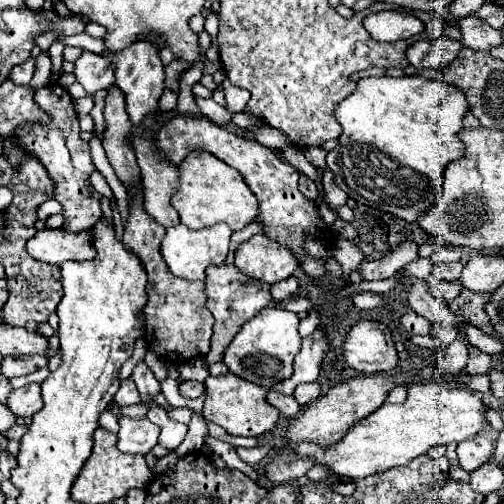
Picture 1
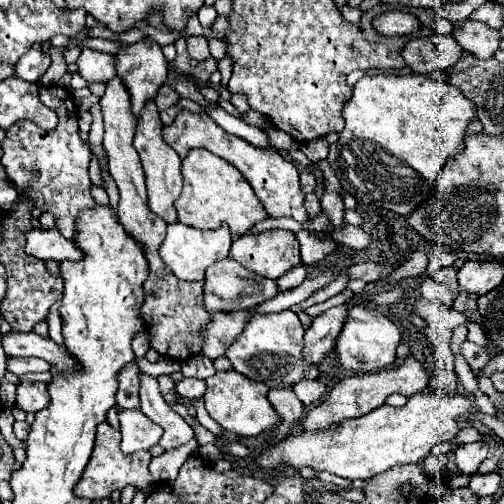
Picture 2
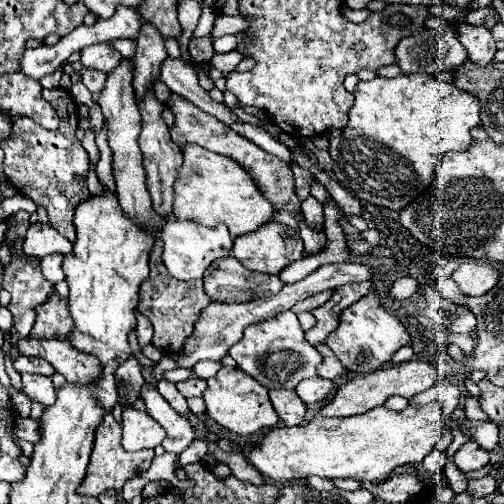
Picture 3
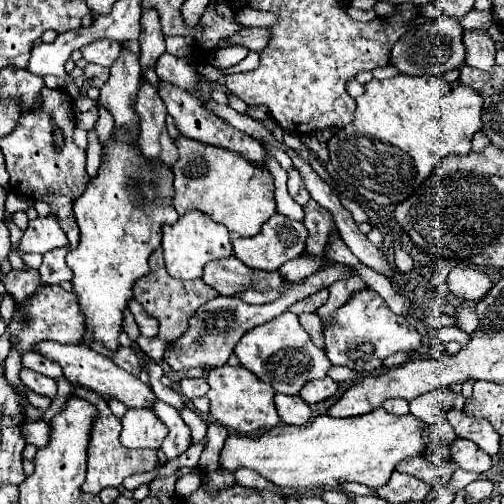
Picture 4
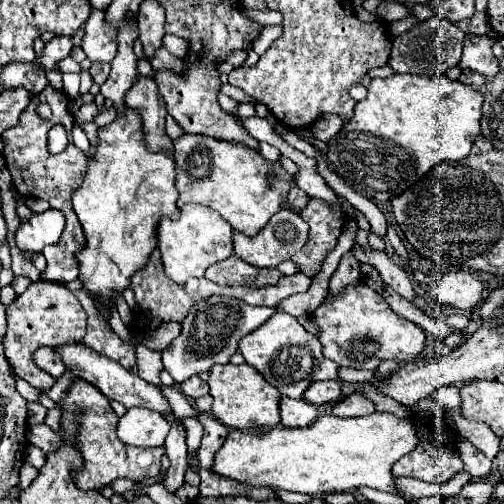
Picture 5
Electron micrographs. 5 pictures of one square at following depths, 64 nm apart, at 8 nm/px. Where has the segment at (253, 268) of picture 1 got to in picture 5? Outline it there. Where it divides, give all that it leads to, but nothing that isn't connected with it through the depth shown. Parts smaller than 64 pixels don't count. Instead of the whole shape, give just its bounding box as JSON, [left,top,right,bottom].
[234,210,308,268]

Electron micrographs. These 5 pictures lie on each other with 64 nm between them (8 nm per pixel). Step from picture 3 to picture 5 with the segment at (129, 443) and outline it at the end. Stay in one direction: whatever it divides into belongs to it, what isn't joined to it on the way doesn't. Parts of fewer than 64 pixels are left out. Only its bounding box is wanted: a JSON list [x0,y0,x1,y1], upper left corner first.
[118,408,170,446]

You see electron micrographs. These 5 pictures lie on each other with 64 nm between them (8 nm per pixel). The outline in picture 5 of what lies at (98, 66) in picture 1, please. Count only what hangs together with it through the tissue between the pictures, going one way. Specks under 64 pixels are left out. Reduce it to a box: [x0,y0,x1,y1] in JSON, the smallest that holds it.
[82,10,118,62]

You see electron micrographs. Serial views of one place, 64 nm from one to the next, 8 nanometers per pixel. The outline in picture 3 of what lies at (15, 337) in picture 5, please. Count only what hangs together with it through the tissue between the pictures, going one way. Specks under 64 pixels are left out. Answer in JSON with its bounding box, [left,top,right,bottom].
[22,294,72,406]

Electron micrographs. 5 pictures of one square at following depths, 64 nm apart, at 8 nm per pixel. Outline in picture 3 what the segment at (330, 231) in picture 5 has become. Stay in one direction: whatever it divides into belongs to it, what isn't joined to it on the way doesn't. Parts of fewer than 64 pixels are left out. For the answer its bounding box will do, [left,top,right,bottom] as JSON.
[302,196,324,230]

